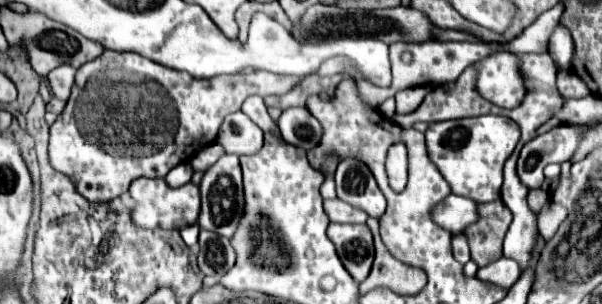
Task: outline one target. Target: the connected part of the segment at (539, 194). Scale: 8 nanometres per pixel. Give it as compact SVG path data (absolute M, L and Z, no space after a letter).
M541 188L530 189L527 196L527 203L529 208L534 212L538 213L540 209L546 204L548 200L548 194Z

